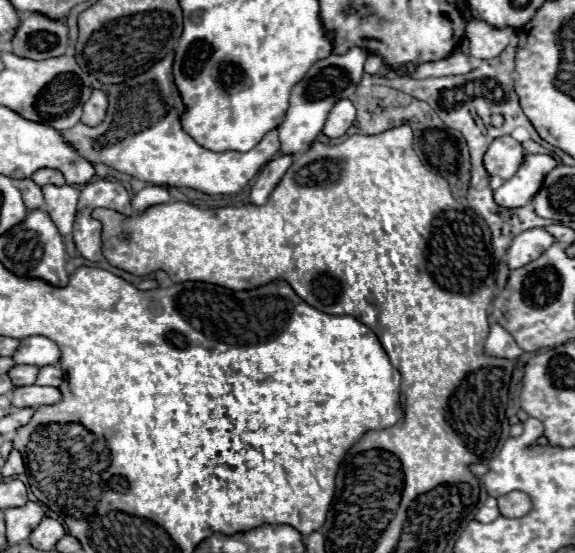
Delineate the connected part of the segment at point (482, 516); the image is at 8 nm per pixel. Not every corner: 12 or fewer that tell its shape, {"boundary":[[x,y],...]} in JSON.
{"boundary":[[488,497],[476,513],[480,523],[490,523],[498,517],[496,499]]}

